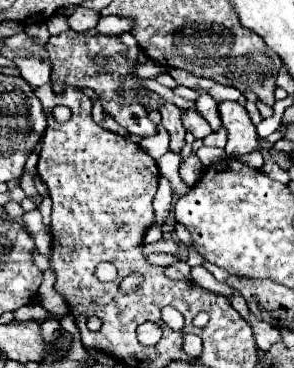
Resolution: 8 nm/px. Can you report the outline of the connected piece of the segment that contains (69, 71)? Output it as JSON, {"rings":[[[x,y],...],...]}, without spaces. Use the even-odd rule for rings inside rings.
{"rings":[[[95,29],[85,33],[65,31],[51,37],[45,49],[53,63],[53,75],[51,75],[51,79],[55,81],[53,89],[61,89],[63,83],[75,87],[89,87],[99,95],[103,111],[111,115],[119,125],[123,125],[129,133],[137,133],[141,137],[151,137],[157,133],[157,127],[147,117],[149,101],[137,97],[137,95],[149,95],[149,89],[137,83],[135,79],[137,63],[125,55],[127,45],[123,45],[115,35],[97,35]],[[95,57],[103,57],[107,59],[107,63],[105,65],[95,63]]]}

